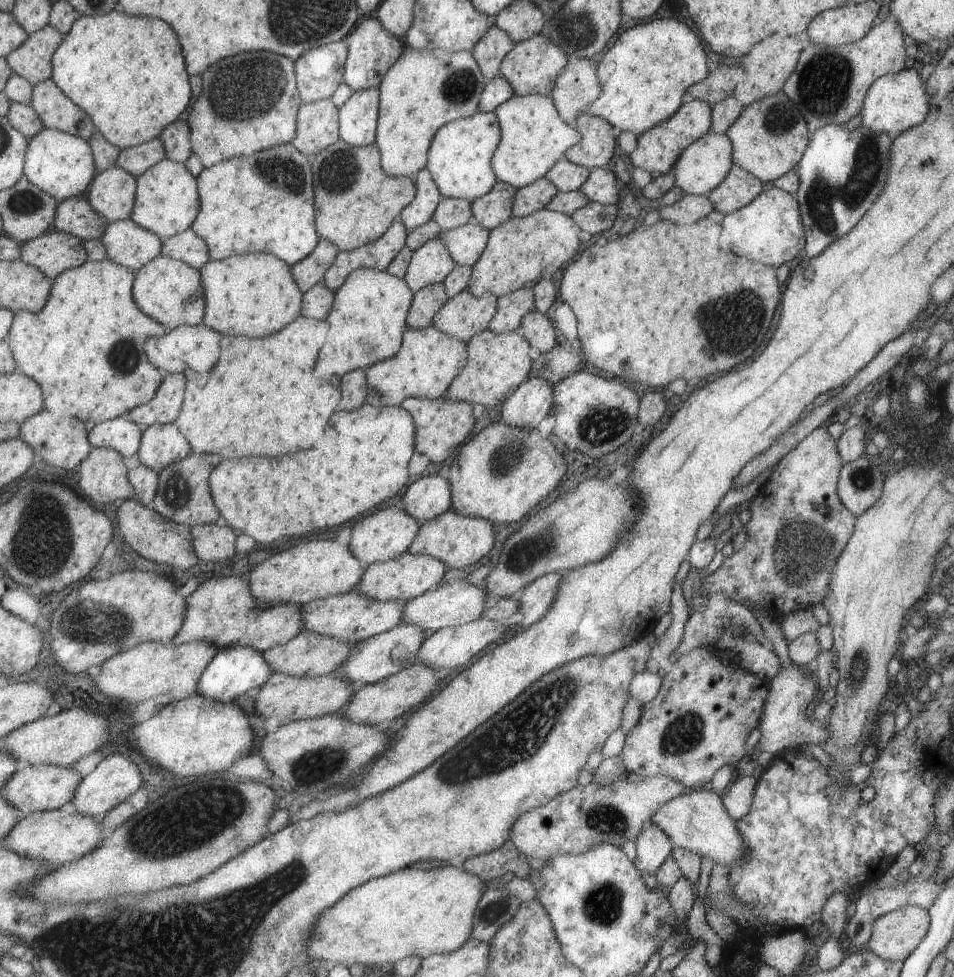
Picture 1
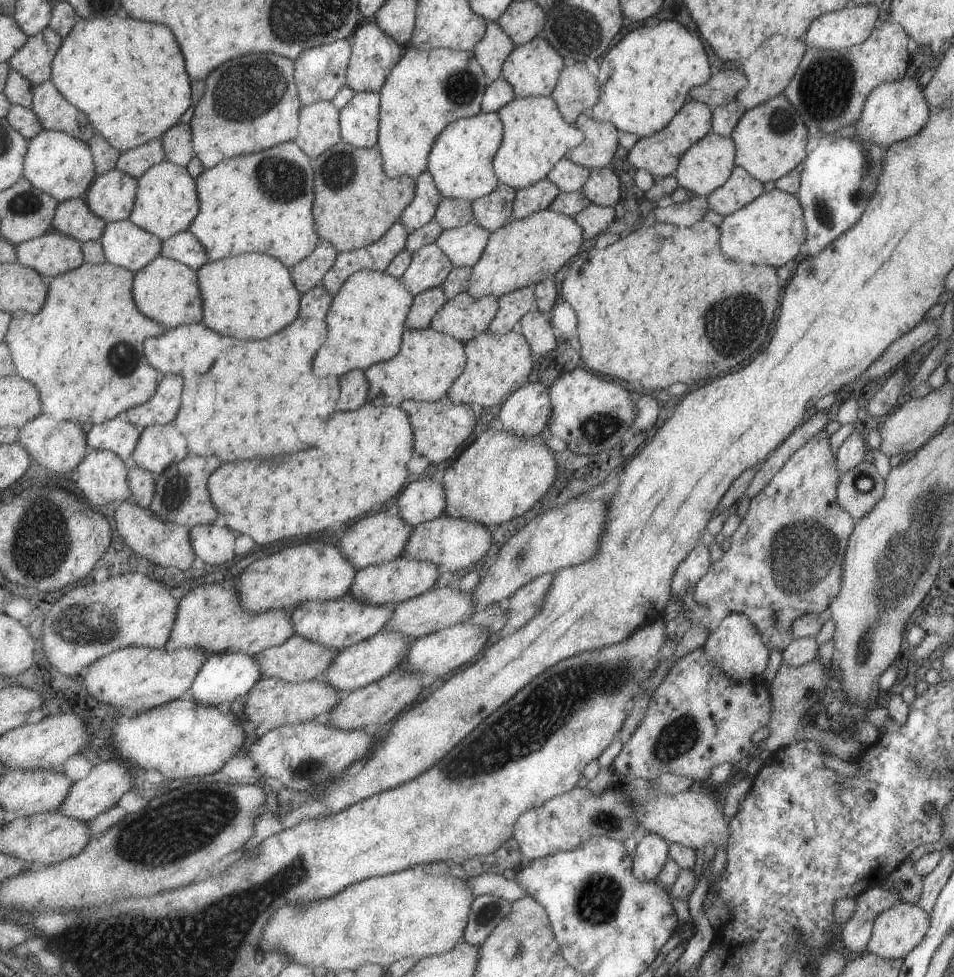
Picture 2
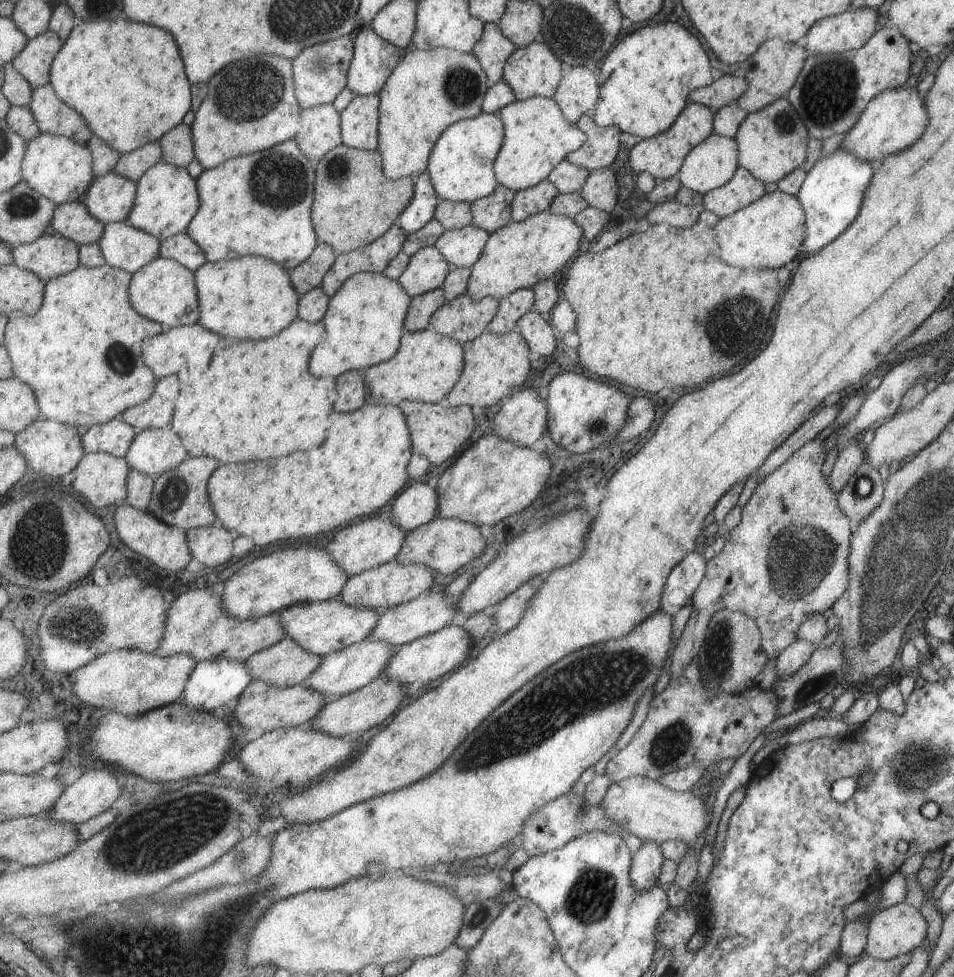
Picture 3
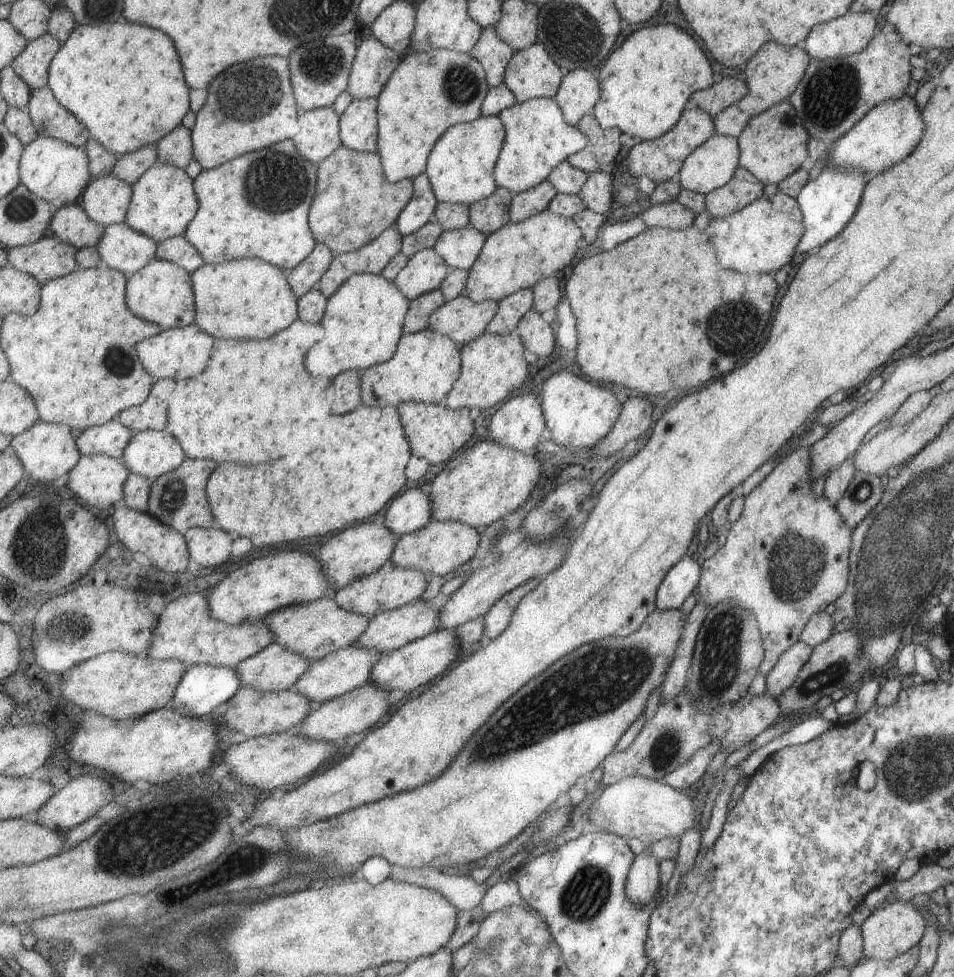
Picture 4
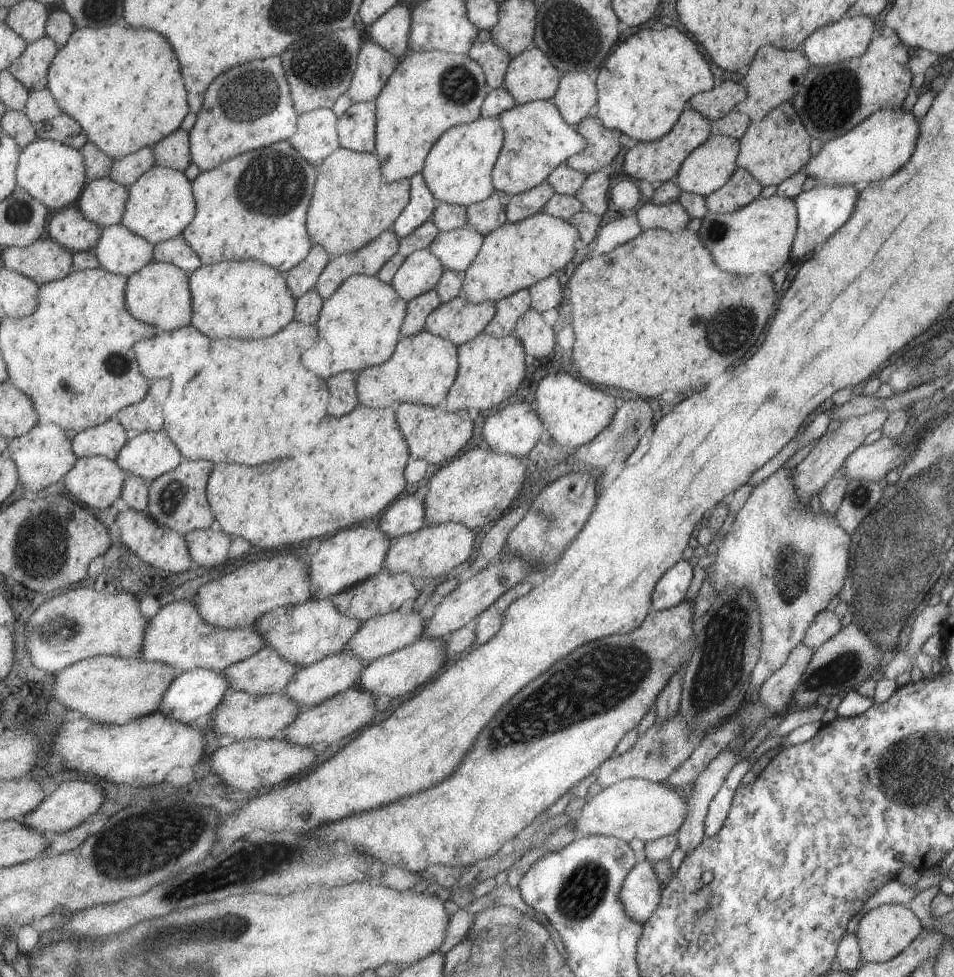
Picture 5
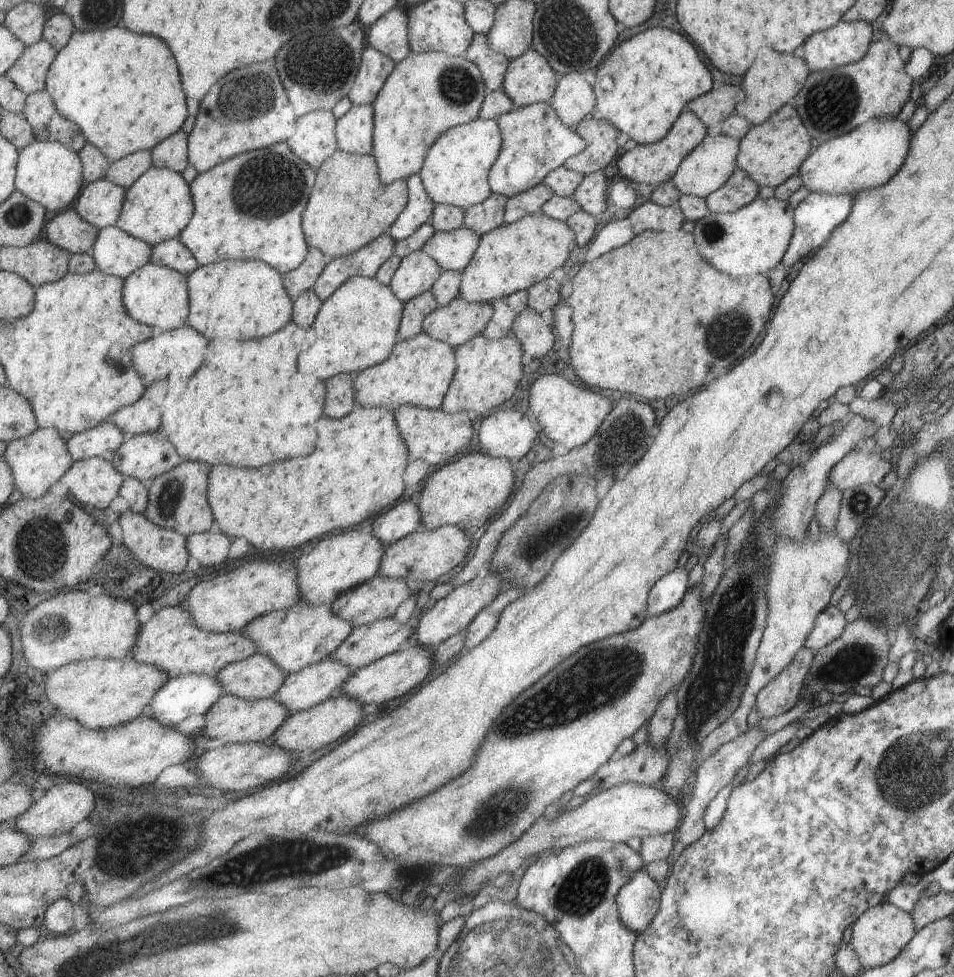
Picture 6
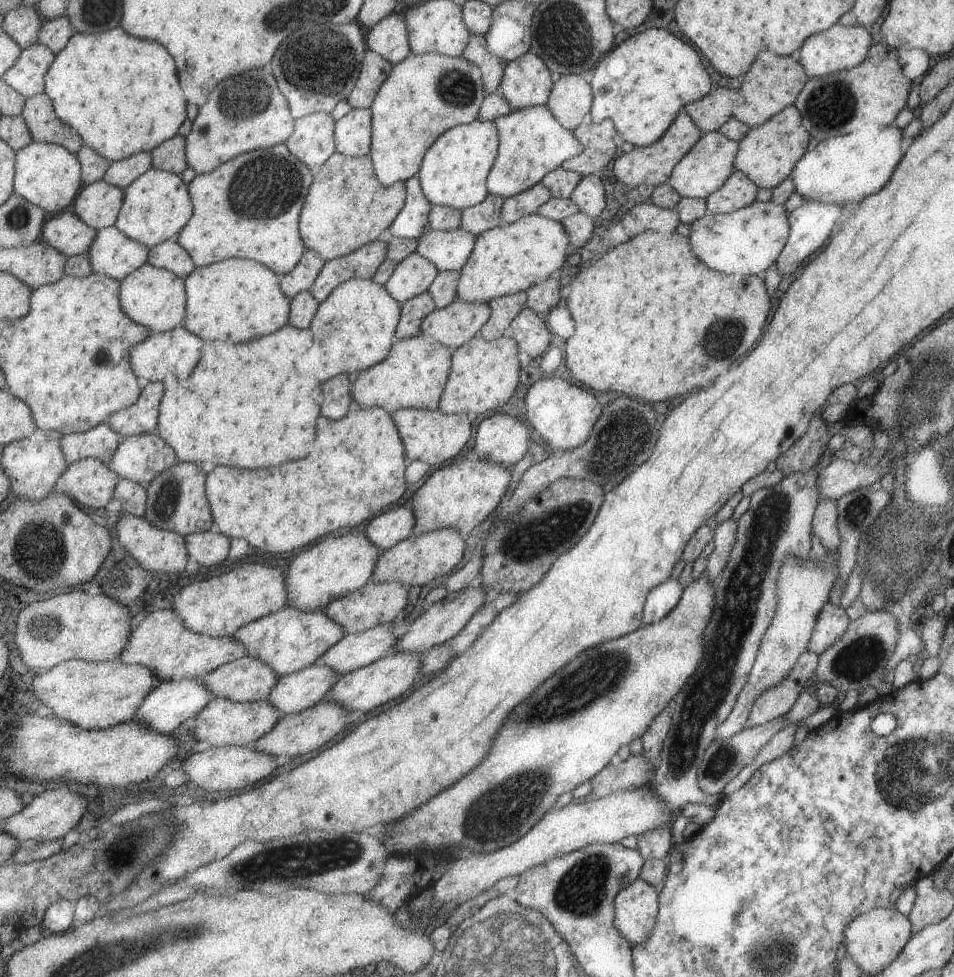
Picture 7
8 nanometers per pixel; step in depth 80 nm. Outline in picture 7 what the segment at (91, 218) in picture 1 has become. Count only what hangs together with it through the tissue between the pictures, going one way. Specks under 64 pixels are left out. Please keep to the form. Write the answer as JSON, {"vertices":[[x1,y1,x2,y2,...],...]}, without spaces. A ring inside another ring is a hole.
{"vertices":[[61,212,44,220,41,238,63,256,86,255,96,237,96,230,87,226,74,212]]}

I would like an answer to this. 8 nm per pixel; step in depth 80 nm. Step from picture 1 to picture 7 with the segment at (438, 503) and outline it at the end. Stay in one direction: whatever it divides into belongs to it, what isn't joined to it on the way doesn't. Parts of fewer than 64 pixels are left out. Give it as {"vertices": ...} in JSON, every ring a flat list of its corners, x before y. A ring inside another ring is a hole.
{"vertices":[[403,506,392,507,369,520,364,537,379,550,387,550,412,534,413,513]]}

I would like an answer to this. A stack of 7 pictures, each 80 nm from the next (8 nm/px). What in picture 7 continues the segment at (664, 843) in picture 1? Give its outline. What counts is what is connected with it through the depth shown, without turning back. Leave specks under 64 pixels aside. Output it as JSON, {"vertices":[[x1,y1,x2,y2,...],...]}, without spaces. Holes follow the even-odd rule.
{"vertices":[[637,876,614,899,615,930,632,946,641,944,653,930,658,914,659,892]]}

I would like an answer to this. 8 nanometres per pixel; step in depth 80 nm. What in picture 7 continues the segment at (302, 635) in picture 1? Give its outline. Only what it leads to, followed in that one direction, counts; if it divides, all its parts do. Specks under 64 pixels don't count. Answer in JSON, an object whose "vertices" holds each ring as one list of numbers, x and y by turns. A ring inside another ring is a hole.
{"vertices":[[243,655,217,666,197,682,204,683,211,696,242,703,263,700,277,679,264,662]]}

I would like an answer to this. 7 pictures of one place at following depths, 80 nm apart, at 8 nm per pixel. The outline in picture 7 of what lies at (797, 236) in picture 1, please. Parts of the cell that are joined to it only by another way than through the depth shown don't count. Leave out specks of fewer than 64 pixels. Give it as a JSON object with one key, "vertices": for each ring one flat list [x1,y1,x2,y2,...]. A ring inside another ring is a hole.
{"vertices":[[753,201,747,206,741,207,730,213,718,215,706,212,701,218,694,220,689,226,689,244,693,250,693,256,697,256,707,268,725,272,725,274,757,275,764,272,777,260,788,235,788,220,786,210,781,205,773,204,771,201]]}

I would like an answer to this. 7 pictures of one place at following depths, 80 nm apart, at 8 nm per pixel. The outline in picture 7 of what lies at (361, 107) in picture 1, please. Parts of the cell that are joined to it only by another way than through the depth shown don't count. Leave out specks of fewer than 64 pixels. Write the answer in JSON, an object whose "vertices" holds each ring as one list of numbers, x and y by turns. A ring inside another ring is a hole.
{"vertices":[[350,108,334,121,335,151,348,157,370,154,371,111]]}

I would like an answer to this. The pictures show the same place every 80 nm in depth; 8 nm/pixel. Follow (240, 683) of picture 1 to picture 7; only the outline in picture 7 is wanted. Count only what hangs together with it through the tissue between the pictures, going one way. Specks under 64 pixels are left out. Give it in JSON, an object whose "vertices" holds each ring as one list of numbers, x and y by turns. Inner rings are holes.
{"vertices":[[197,680,161,681,143,697,130,720,141,723,159,734,169,735,173,729,179,728,184,720,193,718,206,705,209,698,212,698,210,692,205,688,204,683]]}

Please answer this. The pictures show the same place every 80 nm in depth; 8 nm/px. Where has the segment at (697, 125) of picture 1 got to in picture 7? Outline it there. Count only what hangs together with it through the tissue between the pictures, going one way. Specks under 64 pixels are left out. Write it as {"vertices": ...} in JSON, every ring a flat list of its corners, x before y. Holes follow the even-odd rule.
{"vertices":[[683,110,670,124,670,127,662,134,661,138,652,145,644,147,633,147,626,154,621,154,613,162,613,176,616,183,621,183,625,188,638,188,639,186,653,189,657,185,668,180,672,168,685,156,686,152,699,140,701,136,697,125,689,118]]}

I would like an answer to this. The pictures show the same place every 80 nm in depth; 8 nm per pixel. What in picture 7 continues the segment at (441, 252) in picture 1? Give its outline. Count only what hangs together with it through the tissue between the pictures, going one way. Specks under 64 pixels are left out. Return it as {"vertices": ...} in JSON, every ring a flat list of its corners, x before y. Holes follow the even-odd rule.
{"vertices":[[413,251,398,262,383,288,399,304,424,293,438,270,426,258]]}

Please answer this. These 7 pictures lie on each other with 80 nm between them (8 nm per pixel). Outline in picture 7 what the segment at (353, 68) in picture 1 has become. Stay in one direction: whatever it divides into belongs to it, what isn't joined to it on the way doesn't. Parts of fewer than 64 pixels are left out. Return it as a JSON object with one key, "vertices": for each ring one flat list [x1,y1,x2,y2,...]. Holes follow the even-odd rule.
{"vertices":[[369,50,365,51,360,73,346,98,349,106,353,109,368,108,391,67,392,64,378,54]]}

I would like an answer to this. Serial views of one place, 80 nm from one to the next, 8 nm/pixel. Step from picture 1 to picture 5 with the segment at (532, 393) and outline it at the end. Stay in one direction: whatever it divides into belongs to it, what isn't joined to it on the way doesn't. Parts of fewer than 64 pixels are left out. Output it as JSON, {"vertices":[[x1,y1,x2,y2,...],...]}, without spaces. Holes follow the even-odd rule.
{"vertices":[[517,400,487,417,481,434,483,446,488,450,525,458,543,430,533,403]]}

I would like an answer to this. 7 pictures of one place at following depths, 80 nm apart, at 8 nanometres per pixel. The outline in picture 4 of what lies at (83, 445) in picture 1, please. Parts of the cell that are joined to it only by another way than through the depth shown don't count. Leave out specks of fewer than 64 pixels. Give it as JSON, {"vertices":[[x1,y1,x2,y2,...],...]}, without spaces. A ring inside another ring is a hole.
{"vertices":[[37,420,27,430,11,437,10,445,14,454,33,482,45,483,55,480,77,464,80,454,69,429,67,425,61,423,44,423]]}

